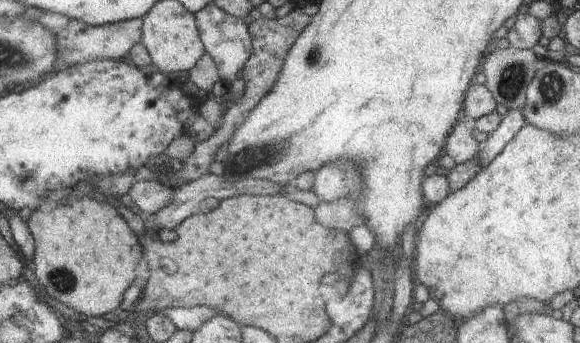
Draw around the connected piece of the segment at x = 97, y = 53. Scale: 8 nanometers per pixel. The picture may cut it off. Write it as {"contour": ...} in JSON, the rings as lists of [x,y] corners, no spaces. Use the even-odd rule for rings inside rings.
{"contour":[[[143,17],[133,20],[121,21],[100,27],[89,26],[85,22],[69,20],[68,25],[57,33],[59,50],[63,52],[61,67],[77,66],[95,60],[129,60],[129,52],[136,44],[142,42]]]}

